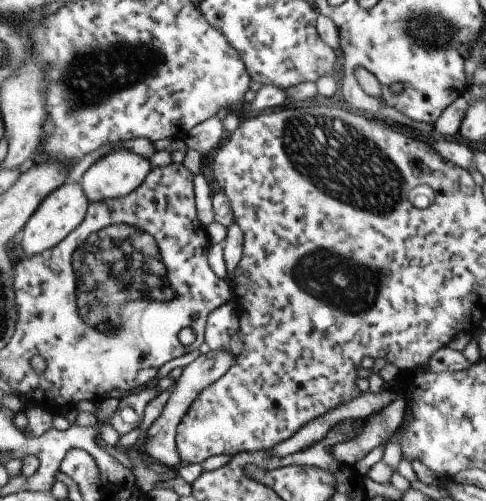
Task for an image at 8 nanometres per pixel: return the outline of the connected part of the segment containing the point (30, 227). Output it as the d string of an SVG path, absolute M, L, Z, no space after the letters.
M81 180L76 183L65 183L61 188L51 193L27 221L22 232L20 244L27 256L32 257L45 253L63 242L73 232L73 229L76 229L86 219L90 204L90 198L87 196Z

